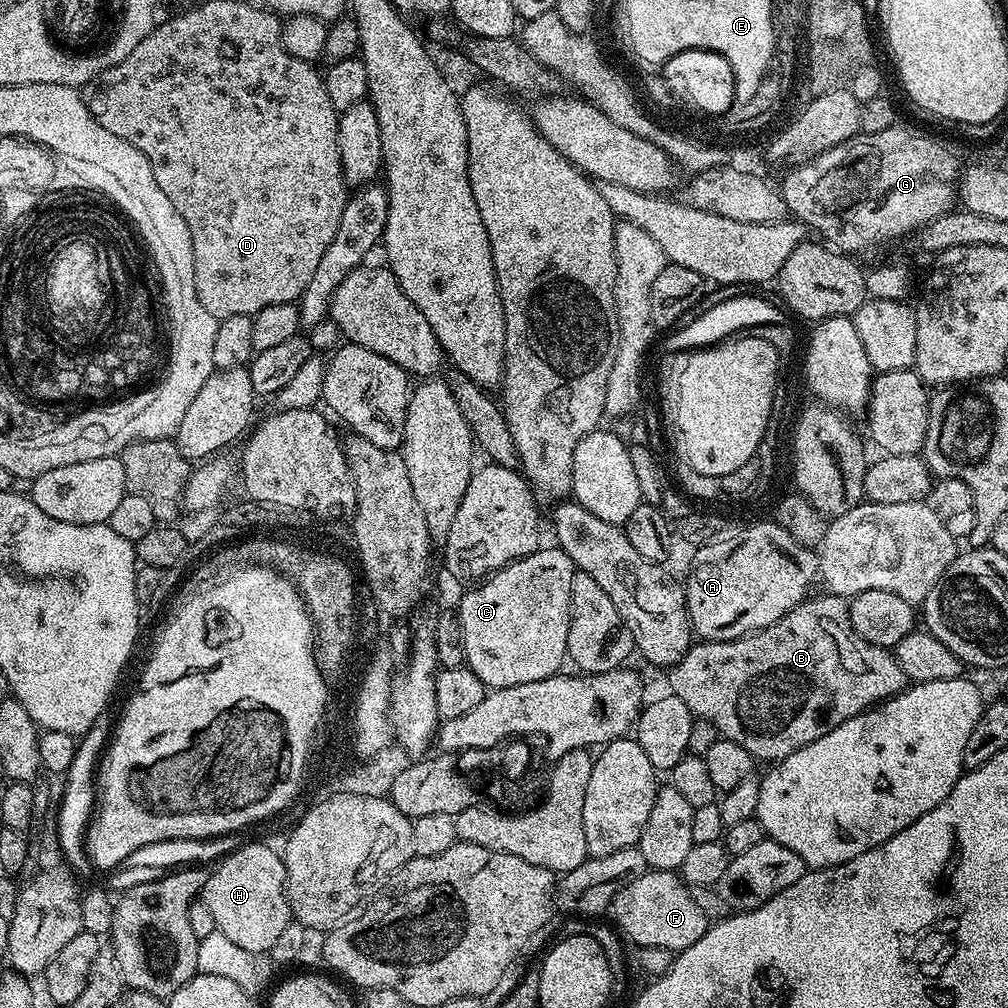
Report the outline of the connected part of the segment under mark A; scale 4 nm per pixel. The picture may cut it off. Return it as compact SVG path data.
M769 519L748 525L742 533L699 545L688 584L686 580L683 585L693 633L701 641L737 640L778 622L804 601L813 591L812 583L817 583L820 562L810 548Z

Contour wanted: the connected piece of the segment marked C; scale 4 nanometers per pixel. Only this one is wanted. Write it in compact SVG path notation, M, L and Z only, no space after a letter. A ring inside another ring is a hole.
M541 546L529 556L515 560L504 568L481 579L460 600L458 615L462 626L464 662L482 678L485 689L522 686L522 682L538 682L561 671L568 655L570 630L570 582L574 582L577 568L559 546Z

